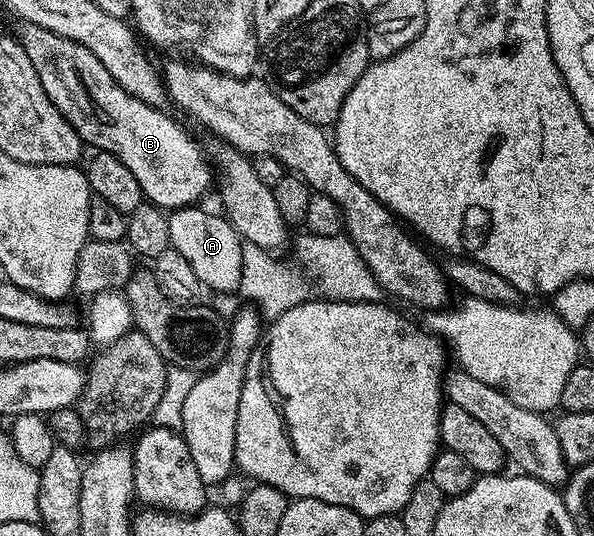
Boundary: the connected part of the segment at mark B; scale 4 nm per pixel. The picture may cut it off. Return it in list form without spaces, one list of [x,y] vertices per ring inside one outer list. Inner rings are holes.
[[[25,23],[18,27],[16,40],[28,55],[32,67],[36,67],[44,95],[48,95],[56,111],[68,119],[82,142],[89,148],[91,145],[91,150],[116,155],[116,159],[132,171],[149,204],[173,211],[201,202],[198,200],[210,189],[210,169],[197,139],[180,122],[162,113],[166,111],[159,106],[128,95],[88,47],[44,27]]]

